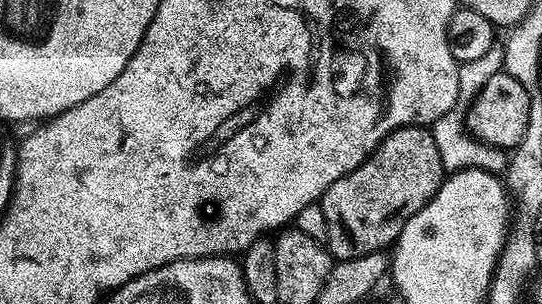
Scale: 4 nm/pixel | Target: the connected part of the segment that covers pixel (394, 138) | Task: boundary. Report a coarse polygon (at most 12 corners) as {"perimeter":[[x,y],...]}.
{"perimeter":[[390,132],[320,199],[333,259],[387,251],[446,171]]}

